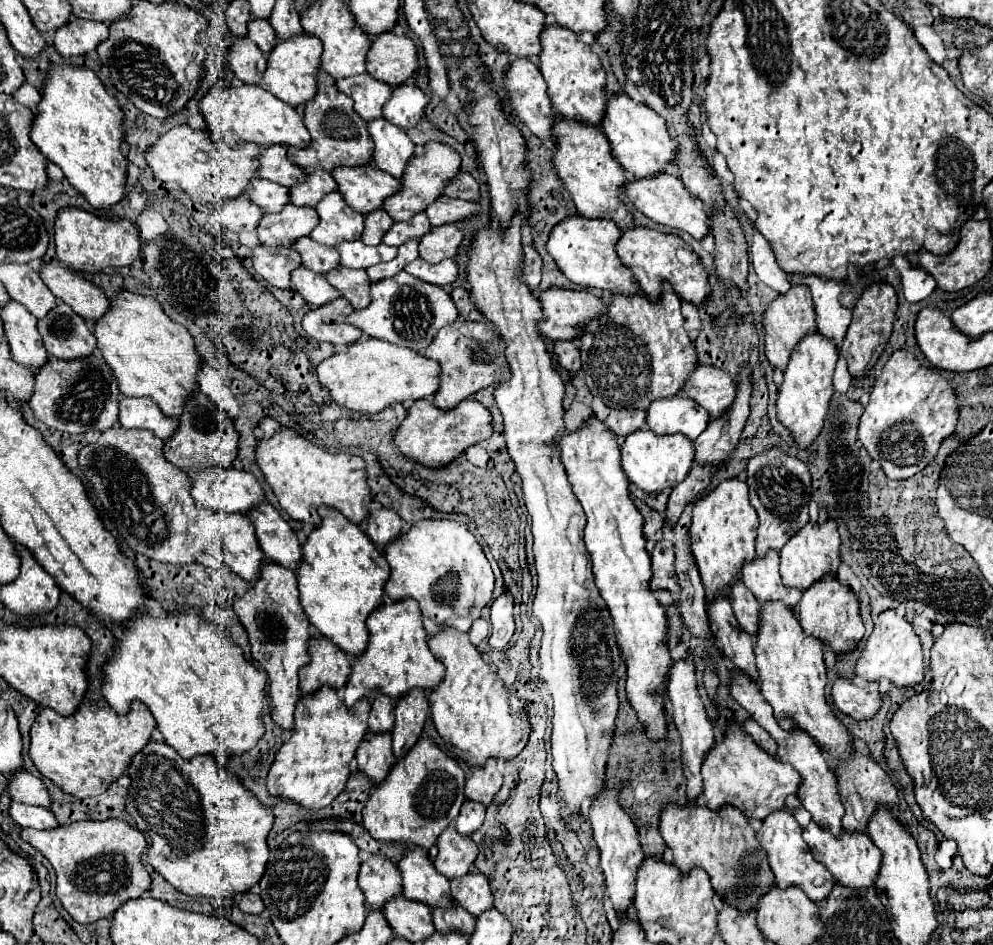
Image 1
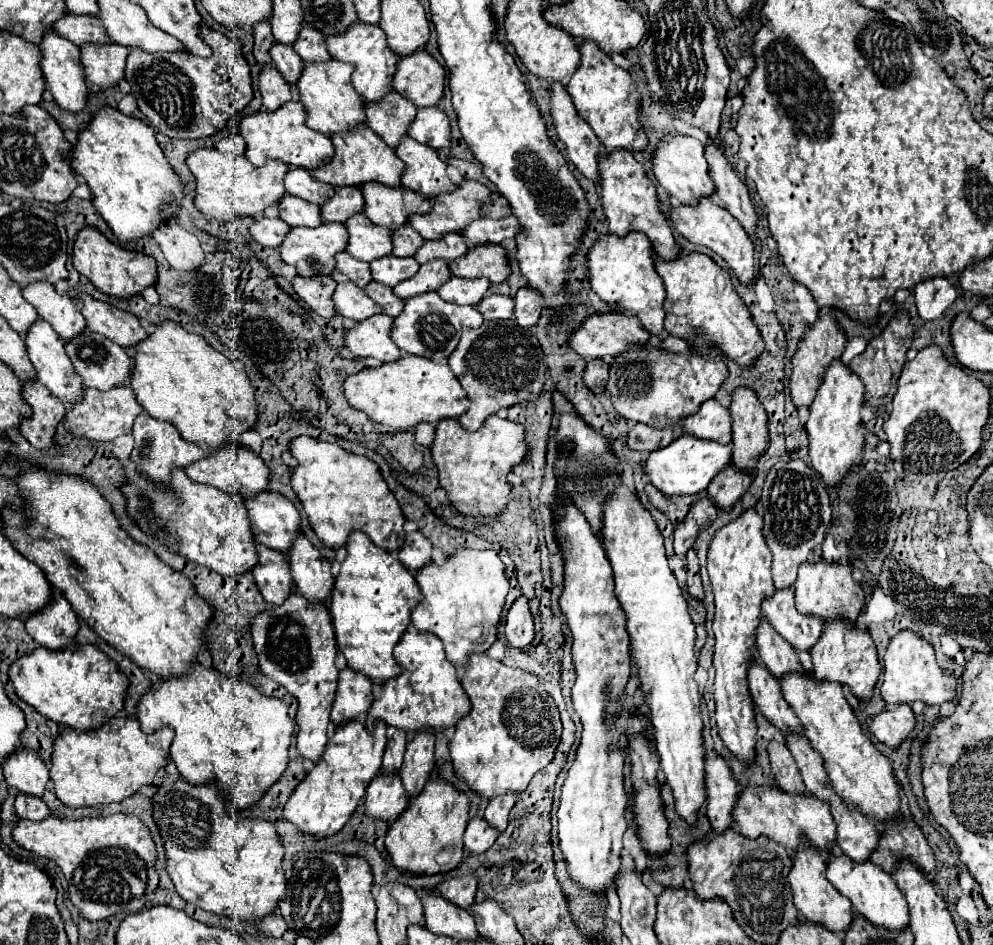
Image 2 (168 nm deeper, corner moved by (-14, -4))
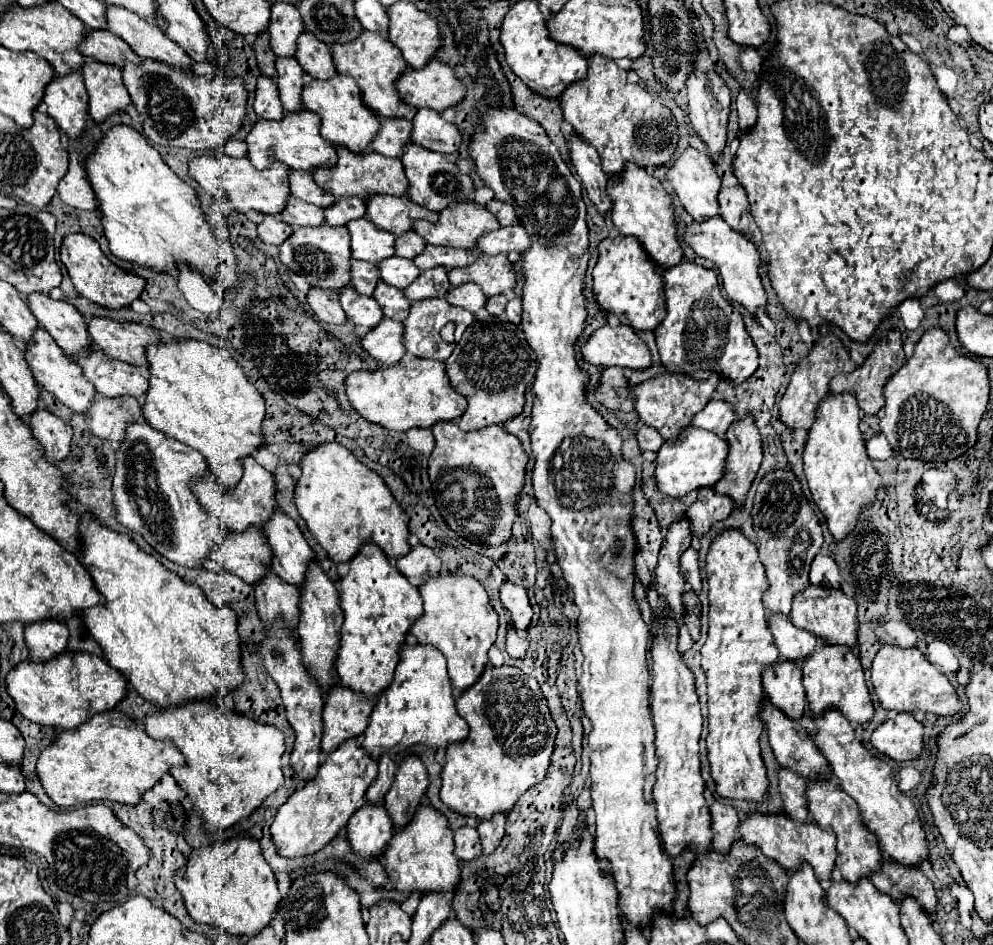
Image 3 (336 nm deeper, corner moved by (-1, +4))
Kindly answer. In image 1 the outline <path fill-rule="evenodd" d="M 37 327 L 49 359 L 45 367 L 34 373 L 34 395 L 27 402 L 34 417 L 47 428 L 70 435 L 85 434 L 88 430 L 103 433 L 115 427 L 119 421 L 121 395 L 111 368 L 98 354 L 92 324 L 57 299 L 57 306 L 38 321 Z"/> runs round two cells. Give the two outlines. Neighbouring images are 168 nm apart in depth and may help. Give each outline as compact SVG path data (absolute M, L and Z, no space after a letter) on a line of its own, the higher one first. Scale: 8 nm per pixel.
M57 299L57 306L37 327L49 357L71 361L98 354L92 324L77 316L72 307Z
M101 355L71 361L49 357L45 367L34 375L34 395L27 405L34 417L47 428L70 435L85 434L88 430L103 433L115 427L119 421L120 391L111 368Z

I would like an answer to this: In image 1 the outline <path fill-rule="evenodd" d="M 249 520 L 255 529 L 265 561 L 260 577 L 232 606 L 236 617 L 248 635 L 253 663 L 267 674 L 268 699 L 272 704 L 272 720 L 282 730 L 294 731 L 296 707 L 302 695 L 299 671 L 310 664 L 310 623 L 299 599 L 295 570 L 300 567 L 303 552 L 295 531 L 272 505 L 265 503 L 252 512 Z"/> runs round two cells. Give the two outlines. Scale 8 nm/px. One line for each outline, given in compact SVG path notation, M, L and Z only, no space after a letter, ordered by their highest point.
M265 503L252 512L249 520L255 529L265 561L292 571L300 567L303 552L295 531L272 505Z
M264 561L260 577L232 606L248 635L253 663L267 674L268 699L272 704L272 720L282 730L294 731L296 707L302 695L299 671L310 664L310 623L299 599L297 574L274 562Z

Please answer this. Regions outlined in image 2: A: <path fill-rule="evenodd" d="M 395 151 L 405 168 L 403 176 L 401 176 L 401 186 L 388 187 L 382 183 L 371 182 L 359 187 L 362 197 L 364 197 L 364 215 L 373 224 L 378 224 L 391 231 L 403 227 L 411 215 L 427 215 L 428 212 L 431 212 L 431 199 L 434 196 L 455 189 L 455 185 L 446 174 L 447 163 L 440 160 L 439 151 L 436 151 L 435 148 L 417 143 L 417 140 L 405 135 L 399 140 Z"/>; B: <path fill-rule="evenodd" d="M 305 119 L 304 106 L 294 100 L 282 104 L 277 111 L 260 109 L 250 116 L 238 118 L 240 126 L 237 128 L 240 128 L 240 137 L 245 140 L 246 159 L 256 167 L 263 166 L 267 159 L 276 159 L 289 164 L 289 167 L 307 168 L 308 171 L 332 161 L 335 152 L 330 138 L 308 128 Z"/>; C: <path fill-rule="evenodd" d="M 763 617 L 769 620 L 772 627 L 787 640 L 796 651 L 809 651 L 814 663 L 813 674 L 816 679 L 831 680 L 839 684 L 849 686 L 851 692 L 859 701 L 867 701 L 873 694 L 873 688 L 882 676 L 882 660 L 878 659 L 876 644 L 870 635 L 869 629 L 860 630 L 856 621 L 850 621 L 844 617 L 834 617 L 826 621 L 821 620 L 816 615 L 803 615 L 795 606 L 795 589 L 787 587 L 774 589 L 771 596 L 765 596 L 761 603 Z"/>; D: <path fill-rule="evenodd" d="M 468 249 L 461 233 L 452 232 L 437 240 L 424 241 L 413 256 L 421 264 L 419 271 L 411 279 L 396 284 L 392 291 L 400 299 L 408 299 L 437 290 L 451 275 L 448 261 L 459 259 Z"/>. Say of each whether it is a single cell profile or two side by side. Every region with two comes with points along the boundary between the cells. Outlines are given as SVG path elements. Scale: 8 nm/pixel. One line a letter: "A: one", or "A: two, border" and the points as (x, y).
A: two, border (401, 185), (418, 191), (430, 199)
B: one
C: two, border (823, 621), (818, 638), (809, 651)
D: two, border (447, 261), (441, 258), (434, 258), (421, 264)

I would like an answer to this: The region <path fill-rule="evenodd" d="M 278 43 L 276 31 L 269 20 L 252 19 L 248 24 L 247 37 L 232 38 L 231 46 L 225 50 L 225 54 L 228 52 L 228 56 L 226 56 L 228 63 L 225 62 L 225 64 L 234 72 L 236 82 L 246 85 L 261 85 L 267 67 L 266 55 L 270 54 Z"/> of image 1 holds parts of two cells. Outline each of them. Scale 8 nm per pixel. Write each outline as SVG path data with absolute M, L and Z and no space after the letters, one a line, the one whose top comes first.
M252 19L248 24L247 38L252 40L265 56L279 43L276 31L269 20Z
M247 37L232 38L228 52L228 63L226 66L234 72L236 82L246 85L261 85L264 72L267 67L267 57Z

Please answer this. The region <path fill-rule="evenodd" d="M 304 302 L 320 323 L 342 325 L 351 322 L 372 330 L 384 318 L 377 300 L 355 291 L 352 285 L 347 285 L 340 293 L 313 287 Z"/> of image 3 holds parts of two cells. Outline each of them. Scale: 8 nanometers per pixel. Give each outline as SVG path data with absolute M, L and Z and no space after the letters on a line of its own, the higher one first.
M347 285L339 293L340 304L347 314L347 319L354 325L365 328L376 328L384 318L379 303L372 296L364 296L355 291L352 285Z
M313 287L304 297L304 302L308 303L320 323L342 325L349 322L340 304L338 292Z

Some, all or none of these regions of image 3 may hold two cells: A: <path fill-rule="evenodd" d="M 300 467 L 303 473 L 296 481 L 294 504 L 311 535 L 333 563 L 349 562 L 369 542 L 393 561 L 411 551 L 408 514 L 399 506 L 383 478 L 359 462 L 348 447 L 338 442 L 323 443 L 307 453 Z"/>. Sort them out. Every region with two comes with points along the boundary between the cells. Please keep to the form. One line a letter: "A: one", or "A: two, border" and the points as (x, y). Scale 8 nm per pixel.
A: one

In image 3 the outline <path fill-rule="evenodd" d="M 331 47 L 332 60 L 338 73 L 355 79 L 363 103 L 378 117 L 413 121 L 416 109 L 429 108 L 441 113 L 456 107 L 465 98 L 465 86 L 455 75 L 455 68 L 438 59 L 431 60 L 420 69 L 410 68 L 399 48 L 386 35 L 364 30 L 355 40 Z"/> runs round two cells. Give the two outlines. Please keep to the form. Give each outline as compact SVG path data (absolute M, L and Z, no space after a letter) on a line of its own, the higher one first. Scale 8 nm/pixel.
M364 30L360 36L347 44L332 45L332 60L340 74L351 76L359 86L363 103L382 118L398 118L413 121L416 109L406 104L395 87L396 80L408 68L399 48L392 44L388 36Z
M434 59L420 69L408 67L396 80L395 87L401 99L412 108L429 108L441 113L459 105L466 95L454 69Z

